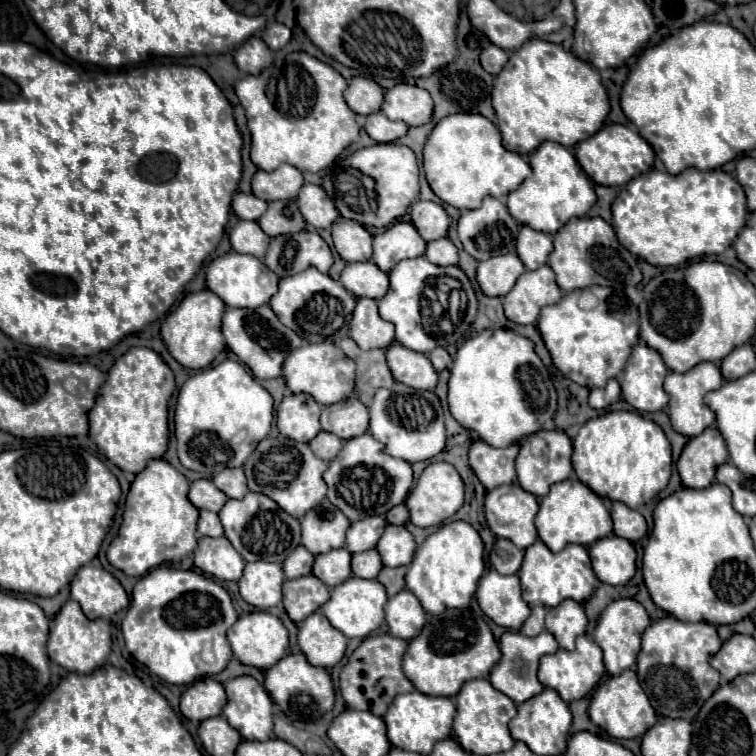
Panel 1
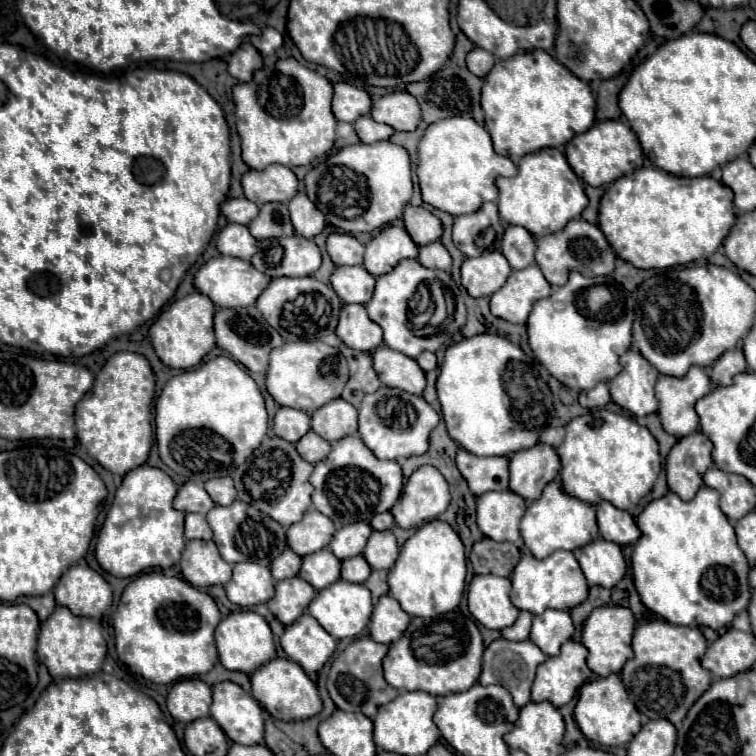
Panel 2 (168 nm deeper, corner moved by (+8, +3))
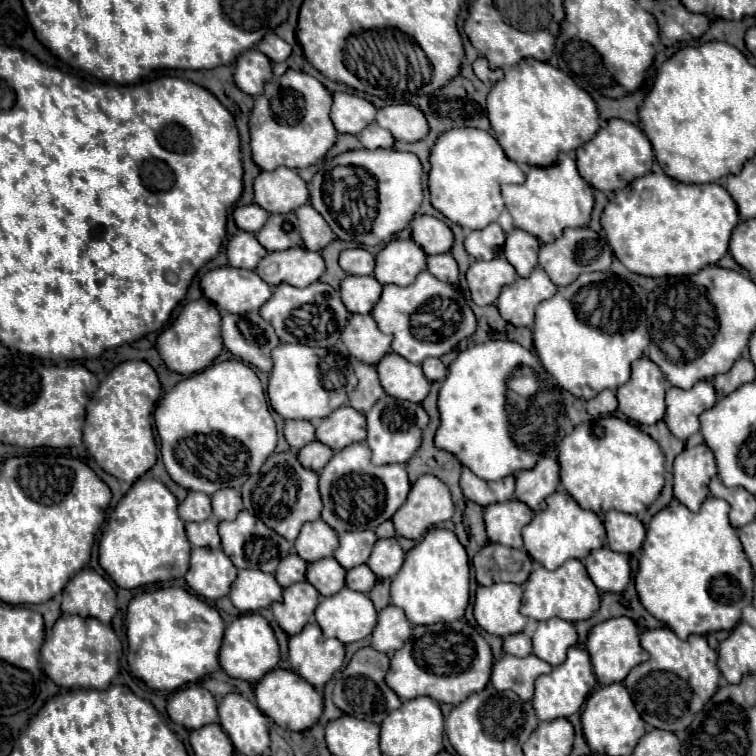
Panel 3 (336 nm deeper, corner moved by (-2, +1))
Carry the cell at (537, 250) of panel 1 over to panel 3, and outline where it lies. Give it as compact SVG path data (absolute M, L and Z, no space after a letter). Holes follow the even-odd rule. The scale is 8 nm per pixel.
M514 229L506 235L504 257L516 269L518 277L528 277L528 273L538 265L538 249L540 241L528 231Z

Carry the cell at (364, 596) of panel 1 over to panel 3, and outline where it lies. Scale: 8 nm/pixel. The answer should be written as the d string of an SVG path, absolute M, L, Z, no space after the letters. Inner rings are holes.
M348 587L332 597L324 597L314 617L324 637L334 637L344 645L368 637L376 627L376 609L370 597Z

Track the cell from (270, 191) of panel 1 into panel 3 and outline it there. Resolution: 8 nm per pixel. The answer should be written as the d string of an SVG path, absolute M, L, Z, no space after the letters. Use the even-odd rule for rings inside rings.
M294 169L262 171L254 179L254 203L268 213L290 213L308 203L308 187Z

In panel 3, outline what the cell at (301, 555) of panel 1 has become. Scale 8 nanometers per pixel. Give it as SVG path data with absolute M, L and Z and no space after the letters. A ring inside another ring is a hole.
M288 555L284 557L284 561L280 561L276 569L276 581L282 587L288 587L304 579L306 579L306 561L300 561L298 555Z

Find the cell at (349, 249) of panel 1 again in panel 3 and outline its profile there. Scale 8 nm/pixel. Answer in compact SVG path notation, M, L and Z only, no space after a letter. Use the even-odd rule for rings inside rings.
M346 249L340 255L340 267L348 275L372 275L374 273L374 255L370 255L366 249Z

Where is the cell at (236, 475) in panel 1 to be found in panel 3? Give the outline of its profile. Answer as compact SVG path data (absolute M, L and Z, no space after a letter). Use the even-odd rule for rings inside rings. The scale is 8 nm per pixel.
M220 489L212 495L210 501L216 521L232 521L242 511L242 497L234 489Z

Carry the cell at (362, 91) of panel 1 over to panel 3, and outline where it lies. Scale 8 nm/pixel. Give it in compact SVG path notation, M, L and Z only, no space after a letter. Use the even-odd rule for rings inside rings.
M334 93L330 119L338 133L358 135L376 117L376 107L364 97L350 93Z

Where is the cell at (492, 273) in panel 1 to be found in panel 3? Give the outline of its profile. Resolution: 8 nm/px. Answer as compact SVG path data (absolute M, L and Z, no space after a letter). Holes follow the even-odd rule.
M504 257L496 261L474 261L466 271L472 299L480 307L492 305L498 299L500 289L516 279L516 271L508 261L504 261Z

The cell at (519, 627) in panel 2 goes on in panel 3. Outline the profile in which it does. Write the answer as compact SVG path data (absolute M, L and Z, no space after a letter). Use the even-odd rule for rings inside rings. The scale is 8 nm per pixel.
M514 633L504 637L502 651L514 657L526 657L532 653L532 639L526 633Z

